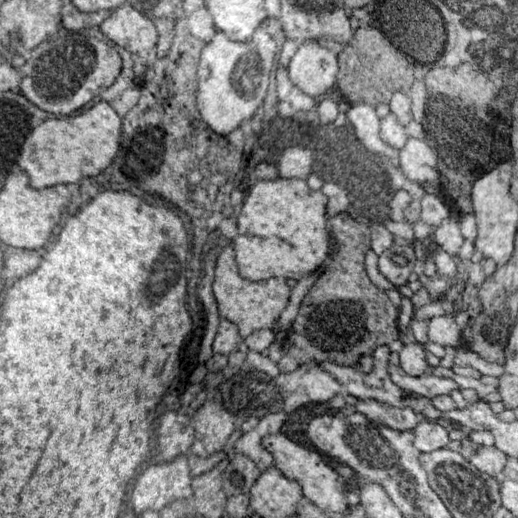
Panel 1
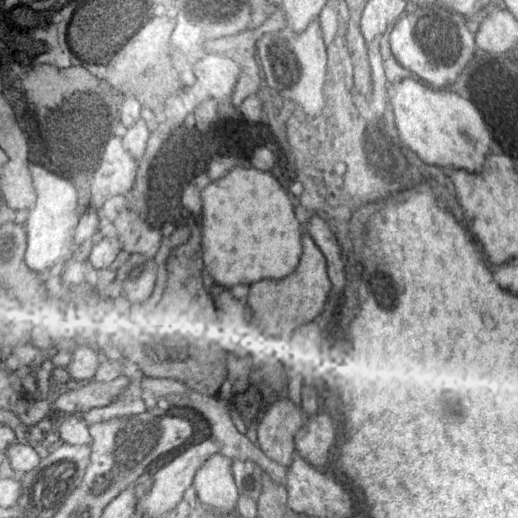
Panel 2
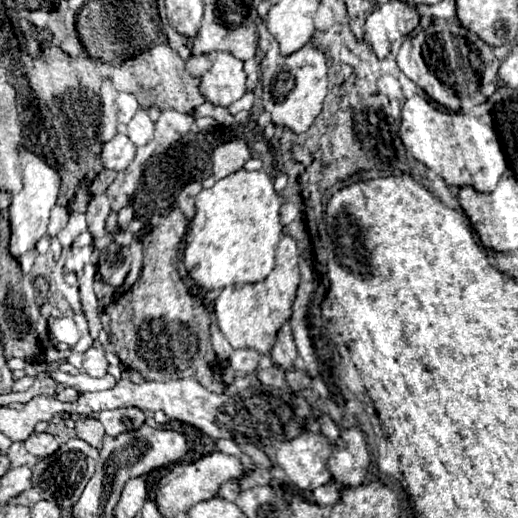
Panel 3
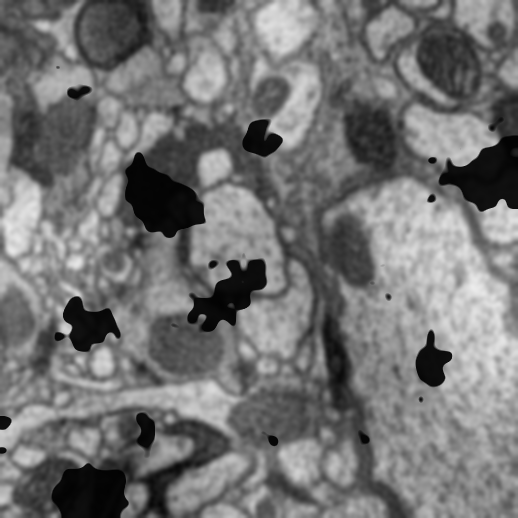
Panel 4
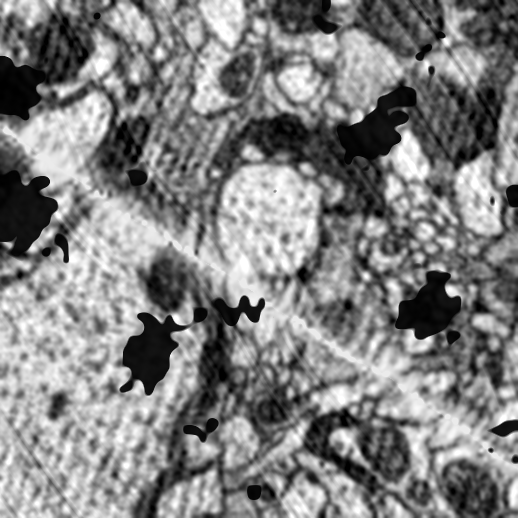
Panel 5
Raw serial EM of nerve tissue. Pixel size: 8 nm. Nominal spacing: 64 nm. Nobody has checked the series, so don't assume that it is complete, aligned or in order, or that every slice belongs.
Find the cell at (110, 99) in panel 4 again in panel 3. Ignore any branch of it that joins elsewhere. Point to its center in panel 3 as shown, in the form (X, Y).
(126, 104)

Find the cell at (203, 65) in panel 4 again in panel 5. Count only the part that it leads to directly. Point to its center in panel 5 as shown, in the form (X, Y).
(301, 82)

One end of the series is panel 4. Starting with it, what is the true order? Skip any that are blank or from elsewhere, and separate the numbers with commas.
4, 3, 1, 5, 2

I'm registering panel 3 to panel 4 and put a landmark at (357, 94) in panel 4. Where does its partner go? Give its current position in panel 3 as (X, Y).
(359, 87)

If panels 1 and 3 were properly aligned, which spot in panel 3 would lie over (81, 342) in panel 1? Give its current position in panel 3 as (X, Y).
(447, 334)

